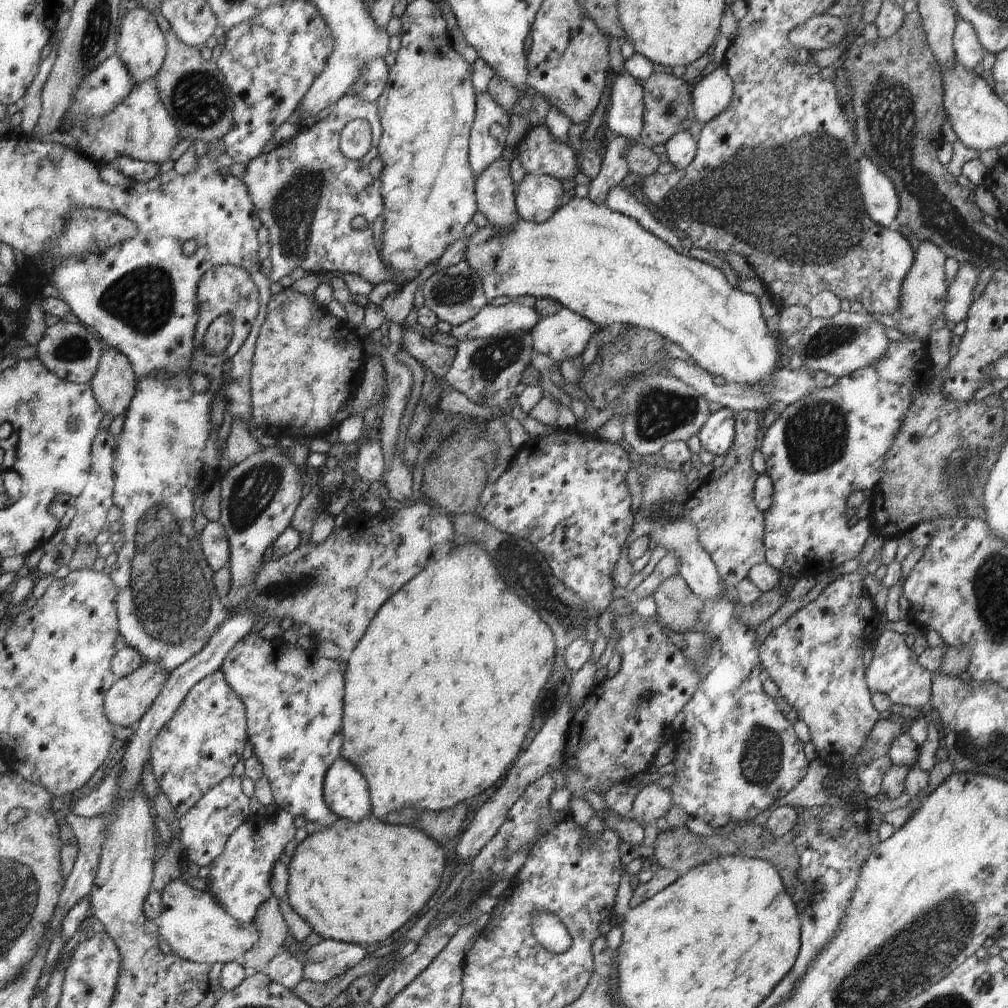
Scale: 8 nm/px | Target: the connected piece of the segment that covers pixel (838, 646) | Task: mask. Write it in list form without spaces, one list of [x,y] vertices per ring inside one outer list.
[[[854,571],[832,581],[815,601],[798,610],[786,623],[767,634],[764,642],[759,643],[758,656],[764,676],[776,683],[779,694],[796,710],[797,718],[804,720],[808,726],[817,758],[833,770],[839,770],[844,765],[856,765],[861,791],[866,798],[870,798],[880,794],[883,776],[892,762],[888,755],[866,763],[855,762],[855,756],[866,742],[869,732],[876,721],[880,720],[880,713],[871,701],[873,694],[865,681],[863,654],[878,637],[882,620],[872,603],[872,597],[864,591],[863,578],[860,571]]]

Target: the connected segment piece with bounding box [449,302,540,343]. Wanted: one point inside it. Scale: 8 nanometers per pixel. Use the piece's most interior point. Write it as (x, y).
(491, 321)

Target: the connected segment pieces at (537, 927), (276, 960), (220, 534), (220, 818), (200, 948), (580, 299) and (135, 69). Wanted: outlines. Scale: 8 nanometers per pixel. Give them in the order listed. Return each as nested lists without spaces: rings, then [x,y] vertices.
[[[544,909],[533,919],[535,939],[550,952],[565,953],[572,946],[572,939],[557,915]]]
[[[282,950],[269,963],[264,972],[278,984],[292,990],[305,978],[303,964],[298,956]]]
[[[209,521],[199,536],[201,549],[213,572],[229,564],[230,543],[220,521]]]
[[[226,777],[178,818],[179,842],[190,862],[200,867],[213,863],[224,852],[230,835],[252,815],[249,798],[242,791],[241,781],[242,777]]]
[[[182,878],[171,880],[164,887],[161,893],[161,901],[163,904],[162,912],[156,920],[160,939],[166,940],[172,952],[186,960],[211,966],[216,964],[216,962],[224,964],[232,961],[241,961],[243,954],[258,942],[259,928],[253,922],[249,922],[247,927],[242,926],[224,910],[224,907],[214,895],[208,891],[199,891],[191,887]]]
[[[572,197],[570,200],[560,205],[548,220],[541,223],[533,223],[520,219],[515,225],[509,228],[500,228],[487,223],[487,225],[478,228],[467,238],[464,258],[468,266],[478,275],[483,286],[484,294],[488,300],[498,298],[498,296],[534,296],[536,299],[554,299],[560,301],[564,307],[584,318],[593,322],[598,328],[609,326],[611,328],[617,325],[634,325],[645,329],[653,330],[663,336],[667,341],[675,342],[689,354],[696,364],[709,372],[712,376],[722,376],[728,383],[761,383],[767,379],[776,369],[780,355],[782,354],[783,343],[779,340],[776,333],[768,332],[766,322],[762,317],[760,301],[754,293],[744,293],[739,288],[734,288],[724,276],[724,273],[718,267],[710,263],[699,261],[690,257],[688,254],[682,254],[675,251],[667,242],[660,240],[645,228],[642,228],[636,220],[624,216],[619,212],[610,210],[604,205],[597,205],[588,197]]]
[[[134,8],[123,16],[120,26],[116,54],[126,64],[131,77],[136,83],[154,78],[162,66],[167,51],[165,34],[158,27],[155,14],[148,12],[146,8]]]

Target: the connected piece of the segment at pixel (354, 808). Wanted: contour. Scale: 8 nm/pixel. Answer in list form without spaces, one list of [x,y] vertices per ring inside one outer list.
[[[338,757],[326,771],[324,802],[330,812],[348,820],[362,820],[372,814],[369,786],[364,775],[344,757]]]

